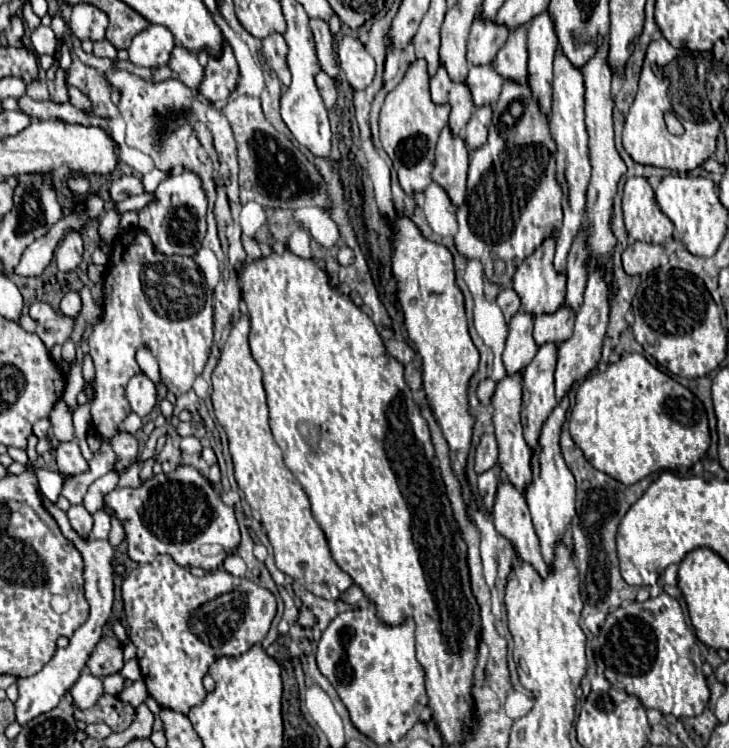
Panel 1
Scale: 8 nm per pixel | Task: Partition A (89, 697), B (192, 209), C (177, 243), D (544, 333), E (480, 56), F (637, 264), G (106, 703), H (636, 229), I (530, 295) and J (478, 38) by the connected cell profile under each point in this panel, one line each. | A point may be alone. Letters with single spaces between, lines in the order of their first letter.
A
B C
D
E J
F
G
H
I

